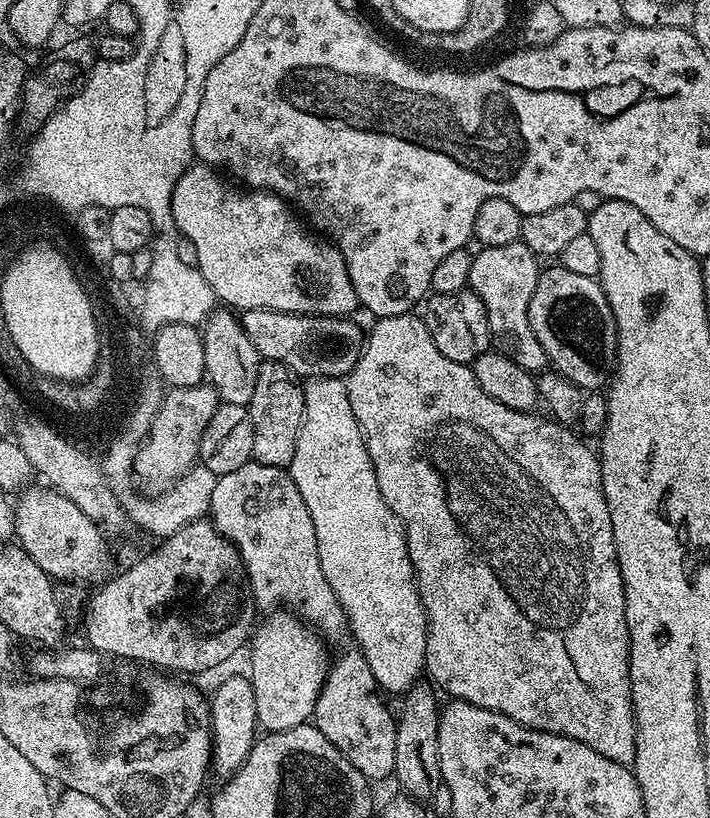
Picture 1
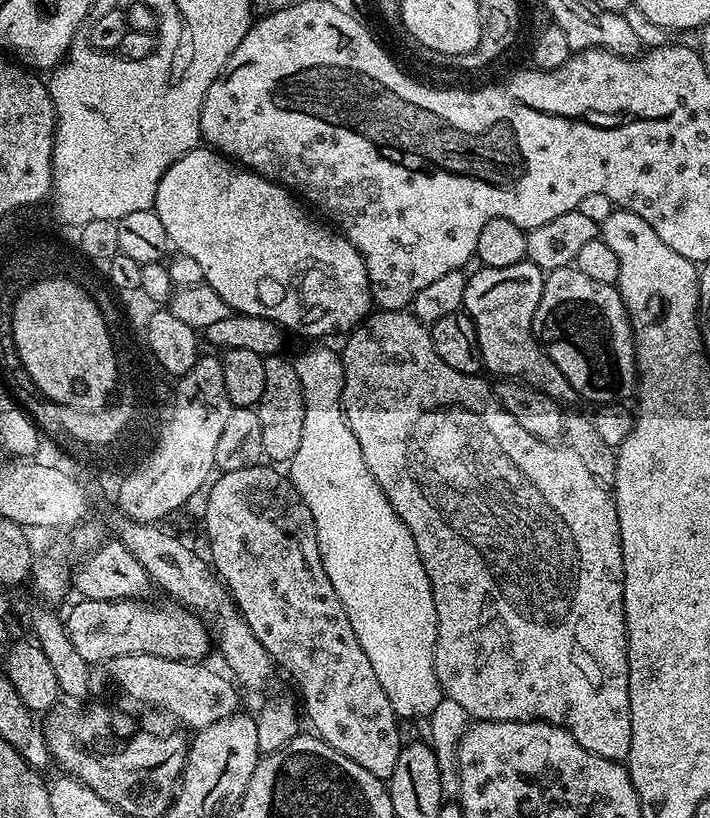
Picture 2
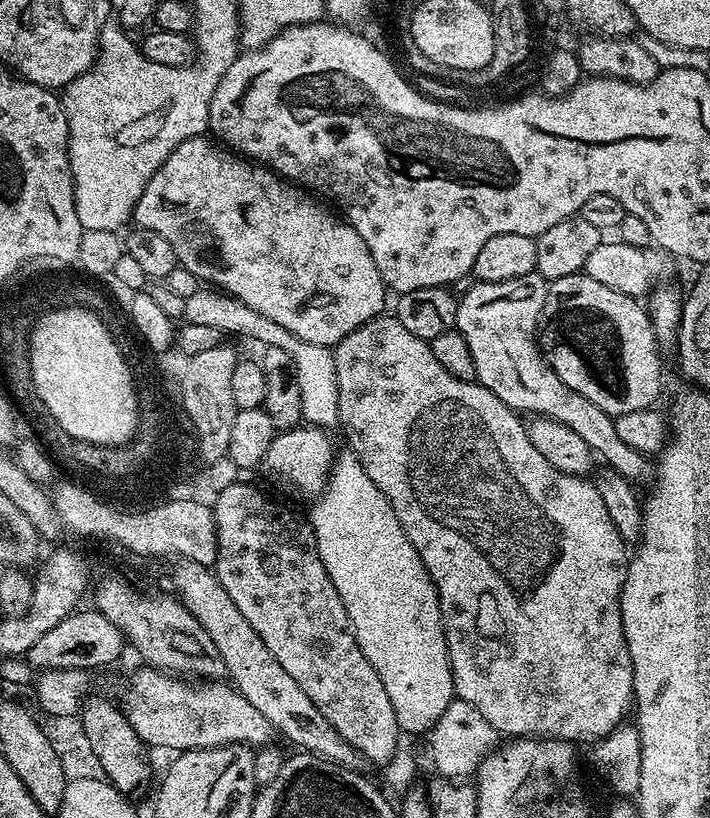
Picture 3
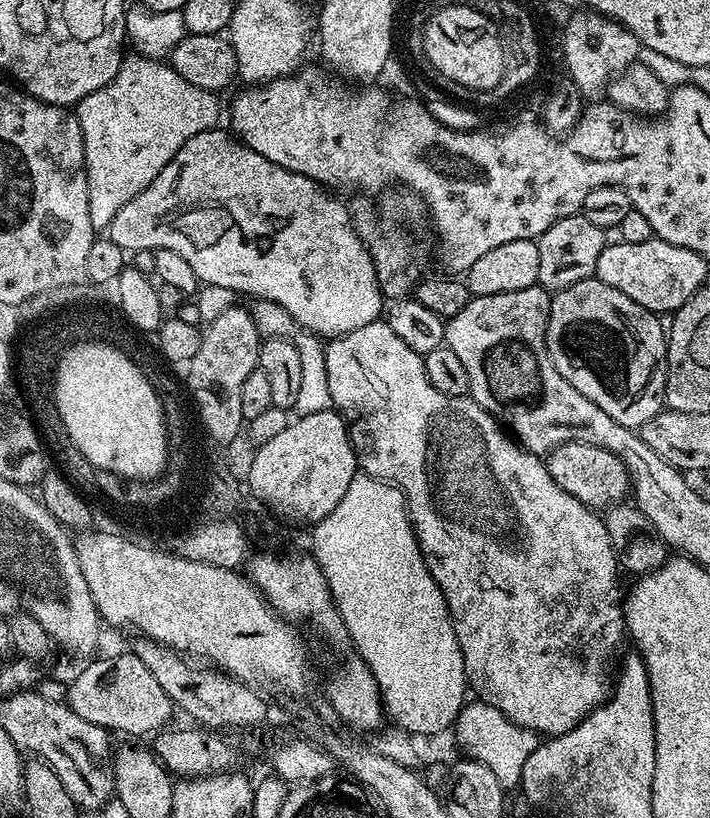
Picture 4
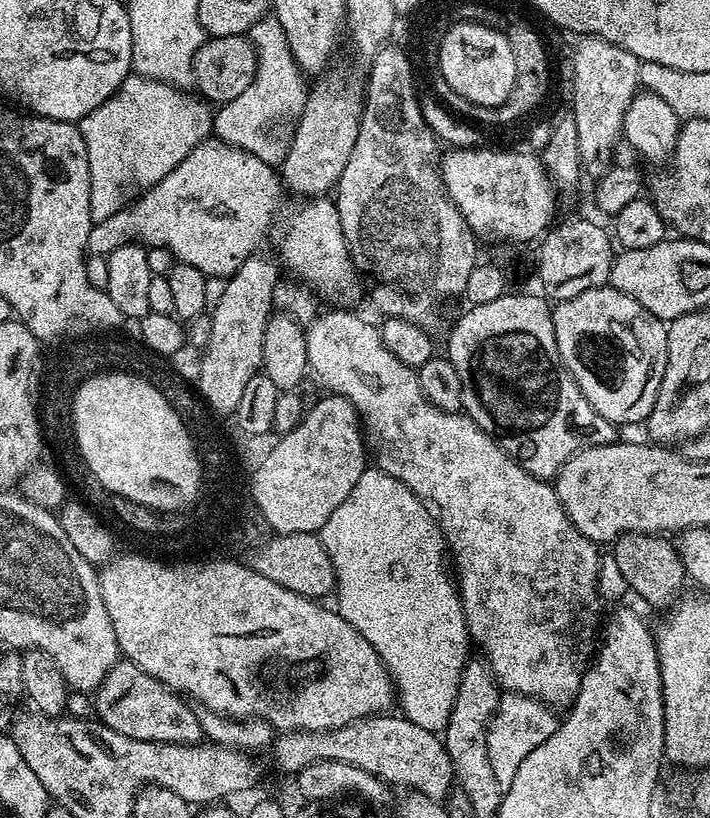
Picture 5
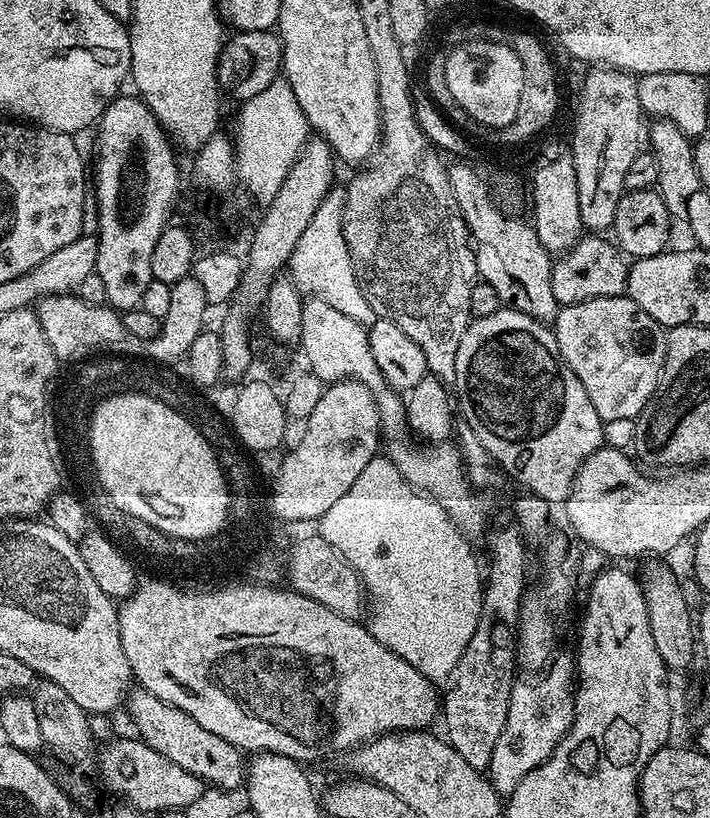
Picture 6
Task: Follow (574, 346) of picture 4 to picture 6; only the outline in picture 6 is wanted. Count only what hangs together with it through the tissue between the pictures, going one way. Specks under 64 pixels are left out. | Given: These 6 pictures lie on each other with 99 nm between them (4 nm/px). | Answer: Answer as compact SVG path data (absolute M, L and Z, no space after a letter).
M625 294L563 305L557 311L554 331L562 358L586 386L601 420L635 420L660 381L668 349L665 329Z

